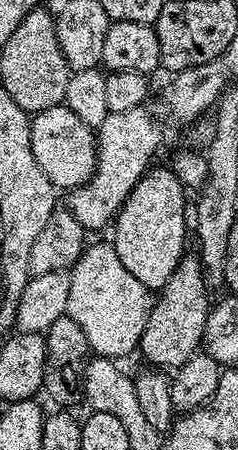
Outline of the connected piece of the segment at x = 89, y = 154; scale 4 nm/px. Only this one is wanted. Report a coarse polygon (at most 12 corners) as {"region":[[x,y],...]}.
{"region":[[62,104],[32,115],[35,161],[58,191],[97,167],[94,127]]}

